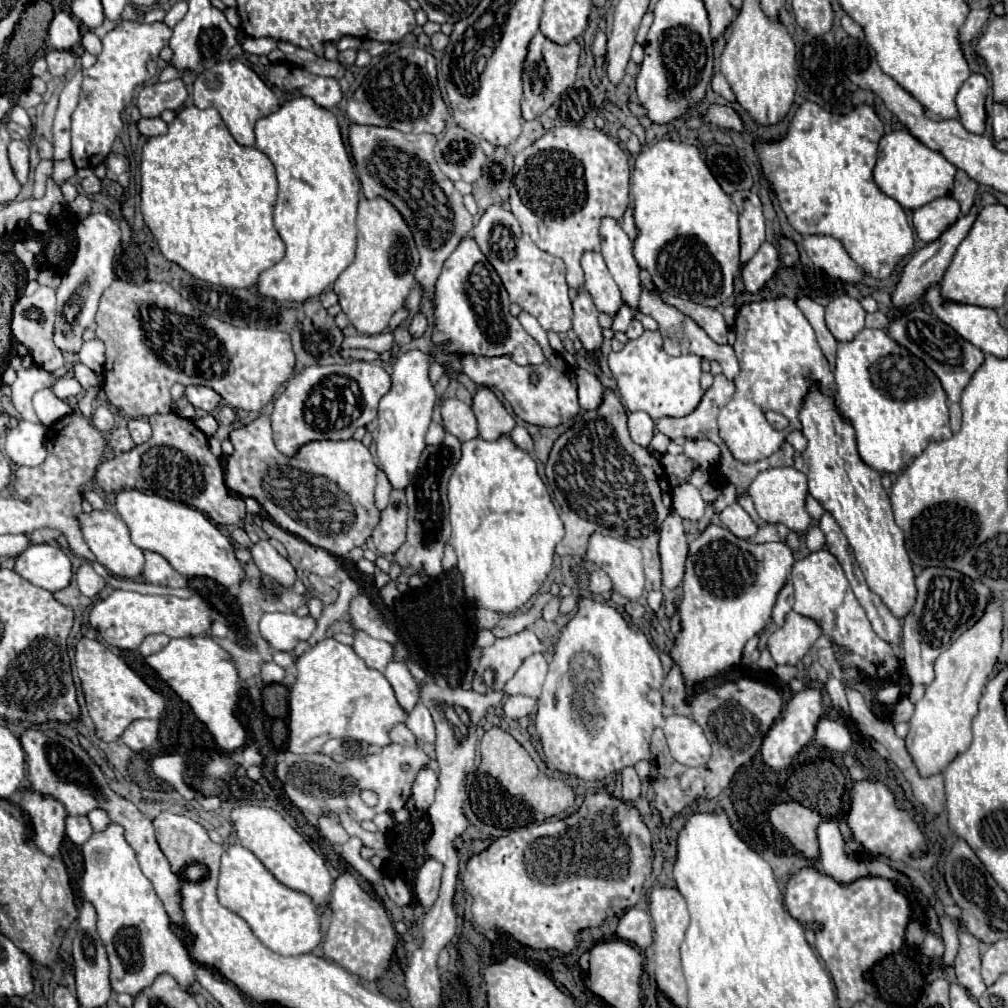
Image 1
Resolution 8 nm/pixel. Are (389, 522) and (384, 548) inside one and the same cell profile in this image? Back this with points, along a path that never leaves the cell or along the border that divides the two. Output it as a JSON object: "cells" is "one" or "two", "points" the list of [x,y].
{"cells":"one","points":[[389,538]]}

